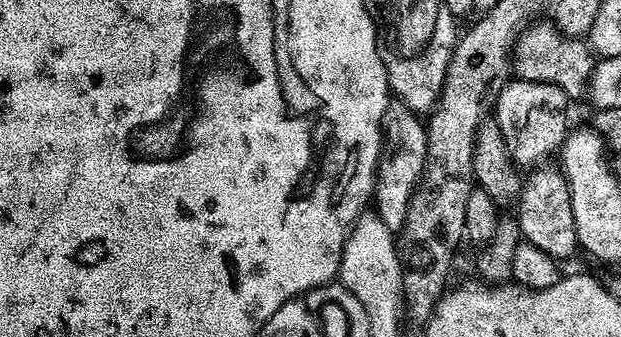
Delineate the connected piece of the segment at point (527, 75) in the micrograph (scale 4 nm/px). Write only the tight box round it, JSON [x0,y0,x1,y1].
[511,20,595,99]

